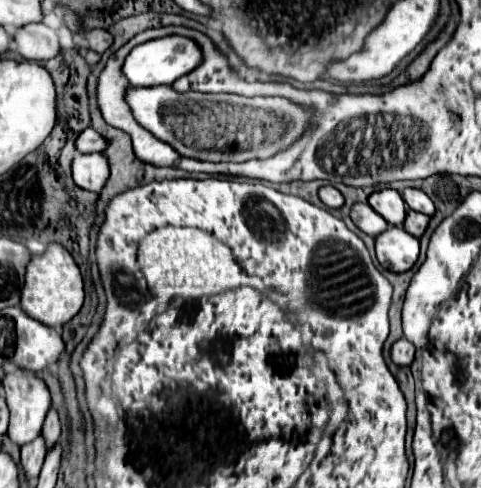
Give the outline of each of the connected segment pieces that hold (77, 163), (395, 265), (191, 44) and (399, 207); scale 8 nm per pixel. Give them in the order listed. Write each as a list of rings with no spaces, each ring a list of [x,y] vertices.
[[[78,153],[72,163],[72,175],[78,187],[100,193],[110,177],[108,159],[102,153],[94,153],[94,155]]]
[[[388,227],[376,237],[376,257],[380,265],[392,273],[404,273],[414,267],[420,243],[406,235],[402,227]]]
[[[170,35],[154,41],[146,41],[130,51],[124,63],[124,75],[128,77],[132,87],[152,87],[157,85],[172,85],[178,77],[194,71],[204,61],[202,49],[190,37]]]
[[[382,189],[382,191],[374,191],[368,197],[368,205],[382,215],[390,225],[400,225],[404,215],[406,215],[406,203],[402,199],[402,195],[394,189]]]

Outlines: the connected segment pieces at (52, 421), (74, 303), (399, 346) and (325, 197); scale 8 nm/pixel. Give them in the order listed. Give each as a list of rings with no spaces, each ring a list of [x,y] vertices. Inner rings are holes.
[[[50,407],[48,415],[46,415],[46,421],[44,421],[44,427],[42,427],[42,435],[48,443],[48,449],[58,441],[60,437],[60,417],[58,417],[58,411],[54,407]]]
[[[50,243],[42,255],[34,255],[26,269],[26,283],[22,289],[20,307],[36,321],[60,329],[68,323],[84,303],[84,283],[72,255],[58,243]]]
[[[398,339],[394,345],[392,345],[392,351],[390,351],[390,357],[396,365],[400,367],[406,367],[412,363],[414,359],[414,345],[408,341],[408,339]]]
[[[332,185],[322,187],[322,189],[318,191],[318,197],[320,197],[320,201],[322,201],[326,207],[332,207],[332,209],[338,209],[338,207],[344,205],[344,197],[342,197],[340,191],[334,189]]]

